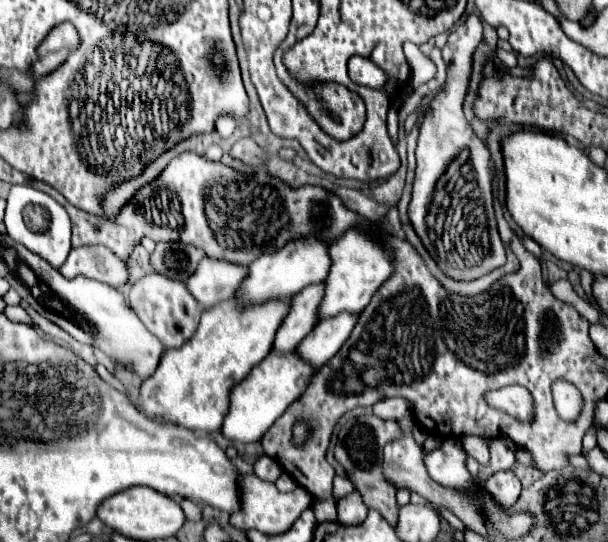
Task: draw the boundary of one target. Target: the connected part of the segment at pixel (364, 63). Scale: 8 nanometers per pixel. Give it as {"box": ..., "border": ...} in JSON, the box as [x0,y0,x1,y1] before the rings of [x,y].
{"box":[348,56,390,90],"border":[[[360,56],[350,58],[348,74],[356,84],[368,86],[368,88],[374,88],[374,90],[382,90],[390,80],[390,76],[382,68],[378,68],[376,64],[372,64],[370,60],[360,58]]]}

